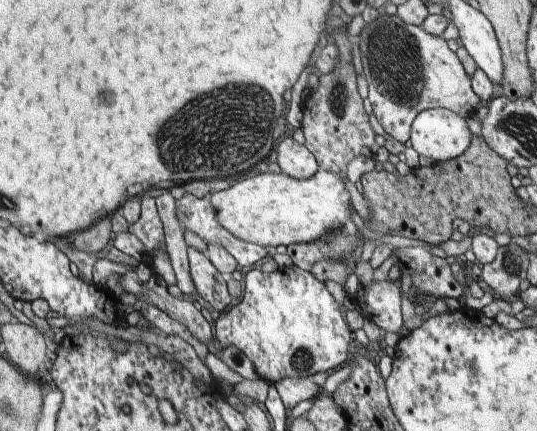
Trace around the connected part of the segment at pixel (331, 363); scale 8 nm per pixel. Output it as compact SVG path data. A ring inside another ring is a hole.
M295 265L286 266L276 272L267 274L258 268L250 270L244 278L244 293L238 302L215 314L217 349L236 346L248 356L255 372L266 382L280 382L282 378L307 378L328 370L338 370L348 362L348 346L350 346L350 328L345 316L340 312L340 305L328 292L324 283L320 282L310 271Z

